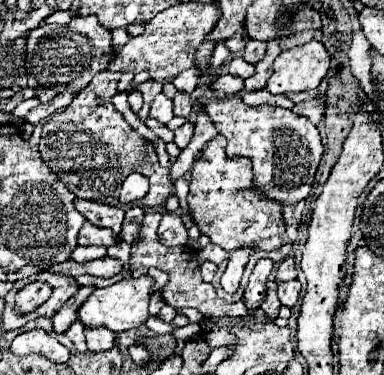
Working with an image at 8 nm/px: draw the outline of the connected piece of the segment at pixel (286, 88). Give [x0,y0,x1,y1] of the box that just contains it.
[267,41,329,93]

